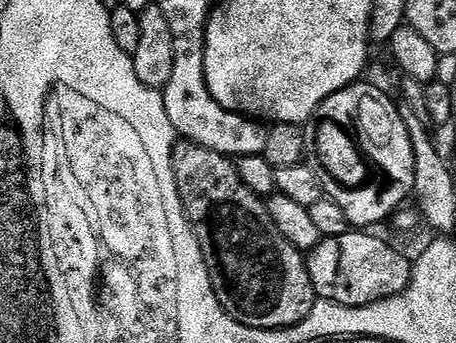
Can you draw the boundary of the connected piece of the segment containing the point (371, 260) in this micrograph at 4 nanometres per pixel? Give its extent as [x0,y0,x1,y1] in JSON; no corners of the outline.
[306,231,411,307]

